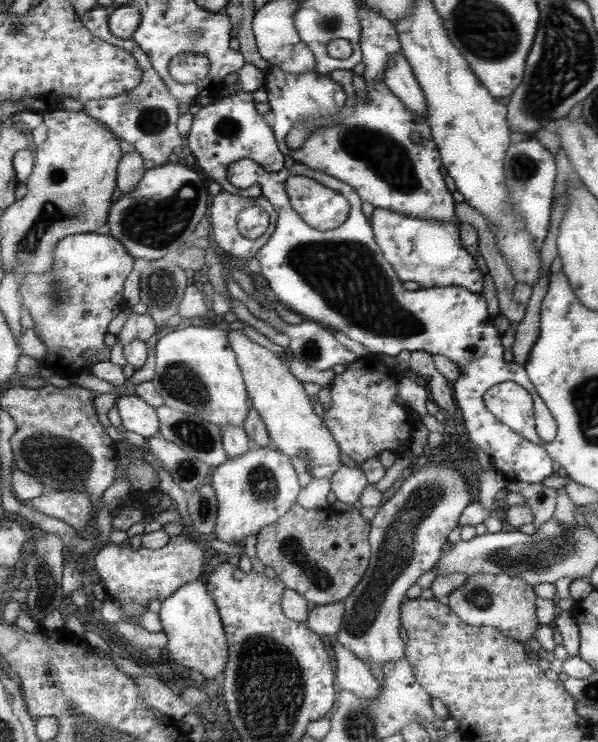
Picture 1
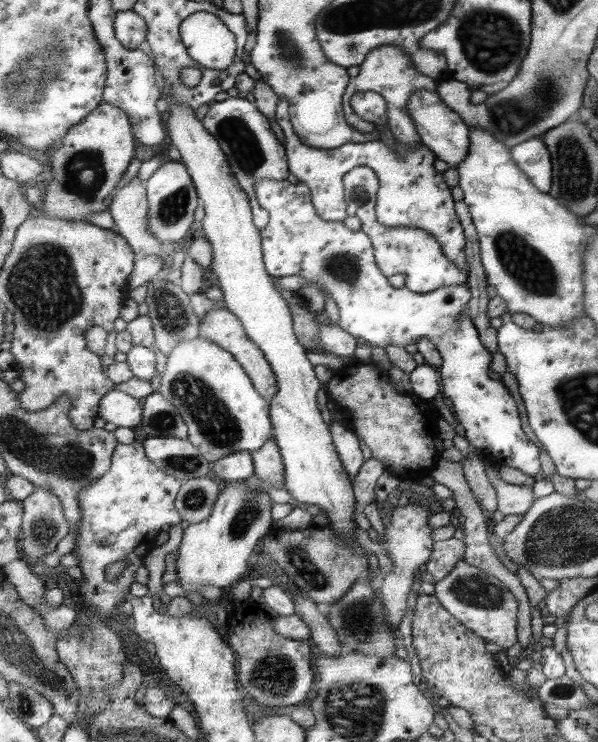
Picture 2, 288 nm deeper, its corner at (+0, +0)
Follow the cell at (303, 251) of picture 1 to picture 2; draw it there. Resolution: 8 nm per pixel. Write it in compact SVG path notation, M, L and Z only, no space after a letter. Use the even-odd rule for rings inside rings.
M263 178L255 184L255 190L259 194L259 202L263 208L271 212L271 224L263 228L263 252L267 270L273 278L279 276L299 276L307 282L307 286L317 286L321 294L329 294L333 302L339 306L341 312L341 328L351 332L355 338L367 340L371 346L387 348L387 346L409 346L417 344L419 340L427 338L431 344L435 344L437 352L441 354L441 386L443 386L443 398L451 402L453 418L459 422L459 426L465 432L465 438L469 444L473 444L487 462L491 462L497 470L501 468L513 468L521 470L521 474L529 478L539 478L539 458L537 448L531 444L519 424L519 412L517 404L513 402L511 394L501 382L495 382L489 378L489 362L493 360L491 352L483 346L479 330L475 328L469 314L465 314L465 308L471 300L471 290L467 284L453 286L453 288L439 288L429 294L415 294L409 288L391 288L379 272L377 262L377 250L375 242L365 230L349 230L343 222L327 222L319 216L317 206L313 202L313 190L305 182L285 182L285 180L273 180Z

